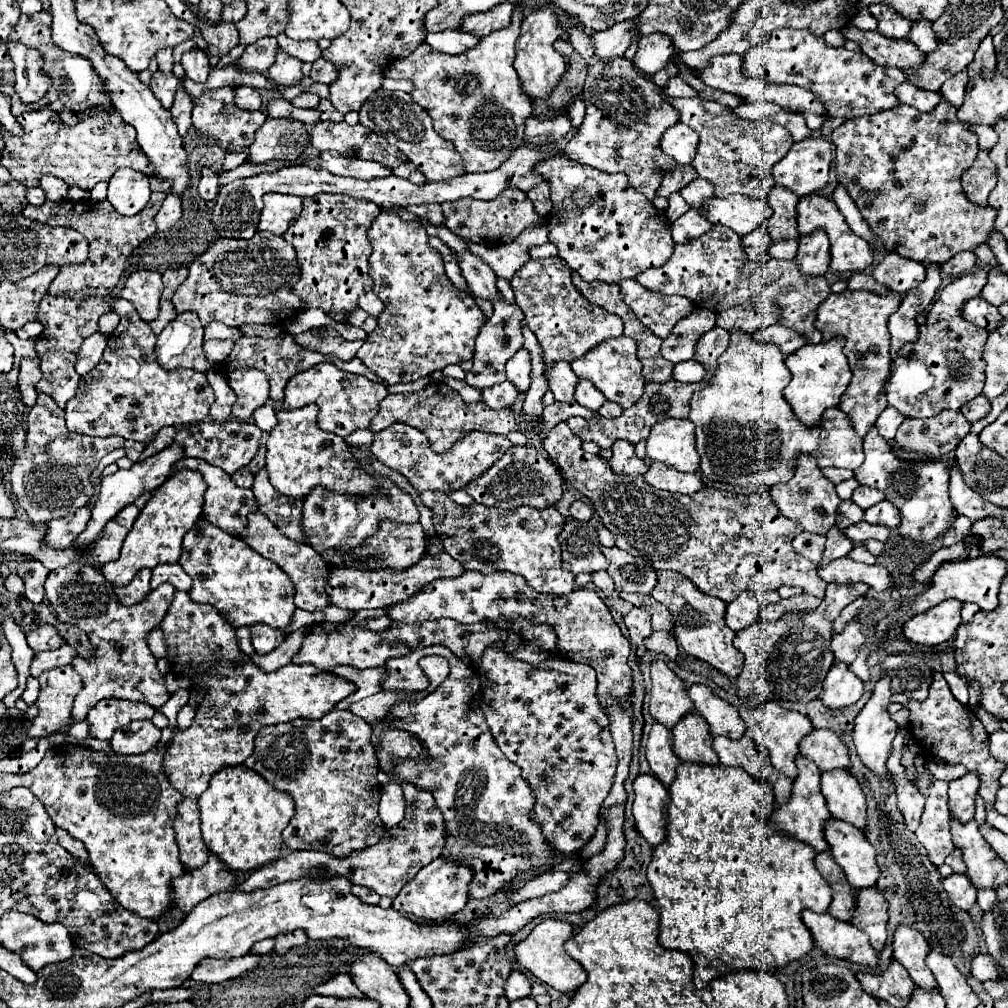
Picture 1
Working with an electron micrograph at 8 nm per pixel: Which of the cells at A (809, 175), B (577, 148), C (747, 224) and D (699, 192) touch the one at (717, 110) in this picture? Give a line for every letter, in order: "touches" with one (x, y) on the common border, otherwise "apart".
A: touches (778, 161)
B: touches (671, 105)
C: touches (740, 193)
D: touches (710, 182)

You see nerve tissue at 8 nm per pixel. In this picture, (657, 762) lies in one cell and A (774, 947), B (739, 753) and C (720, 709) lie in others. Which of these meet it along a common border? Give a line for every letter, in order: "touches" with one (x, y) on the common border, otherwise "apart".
A: touches (675, 776)
B: apart
C: apart

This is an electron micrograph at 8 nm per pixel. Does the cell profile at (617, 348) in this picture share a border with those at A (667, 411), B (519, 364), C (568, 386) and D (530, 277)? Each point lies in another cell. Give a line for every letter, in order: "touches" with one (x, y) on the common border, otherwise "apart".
A: touches (638, 399)
B: apart
C: touches (573, 371)
D: touches (594, 347)

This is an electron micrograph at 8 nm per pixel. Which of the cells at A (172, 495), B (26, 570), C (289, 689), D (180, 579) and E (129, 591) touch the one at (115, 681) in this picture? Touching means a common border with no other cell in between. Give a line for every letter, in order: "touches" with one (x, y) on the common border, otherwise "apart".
A: touches (105, 578)
B: touches (44, 586)
C: touches (167, 608)
D: touches (167, 583)
E: touches (128, 605)

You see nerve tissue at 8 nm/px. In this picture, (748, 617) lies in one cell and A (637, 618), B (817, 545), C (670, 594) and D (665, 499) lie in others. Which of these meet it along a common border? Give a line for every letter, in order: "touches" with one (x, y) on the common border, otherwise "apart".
A: apart
B: apart
C: touches (725, 620)
D: touches (741, 592)

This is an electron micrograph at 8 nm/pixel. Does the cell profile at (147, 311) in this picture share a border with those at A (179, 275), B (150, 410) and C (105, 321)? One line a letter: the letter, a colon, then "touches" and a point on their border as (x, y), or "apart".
A: touches (162, 285)
B: touches (135, 309)
C: apart

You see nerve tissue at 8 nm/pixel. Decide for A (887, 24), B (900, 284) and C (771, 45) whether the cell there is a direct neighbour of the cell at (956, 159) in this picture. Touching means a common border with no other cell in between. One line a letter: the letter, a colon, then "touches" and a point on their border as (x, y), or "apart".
A: apart
B: touches (908, 258)
C: touches (873, 113)

